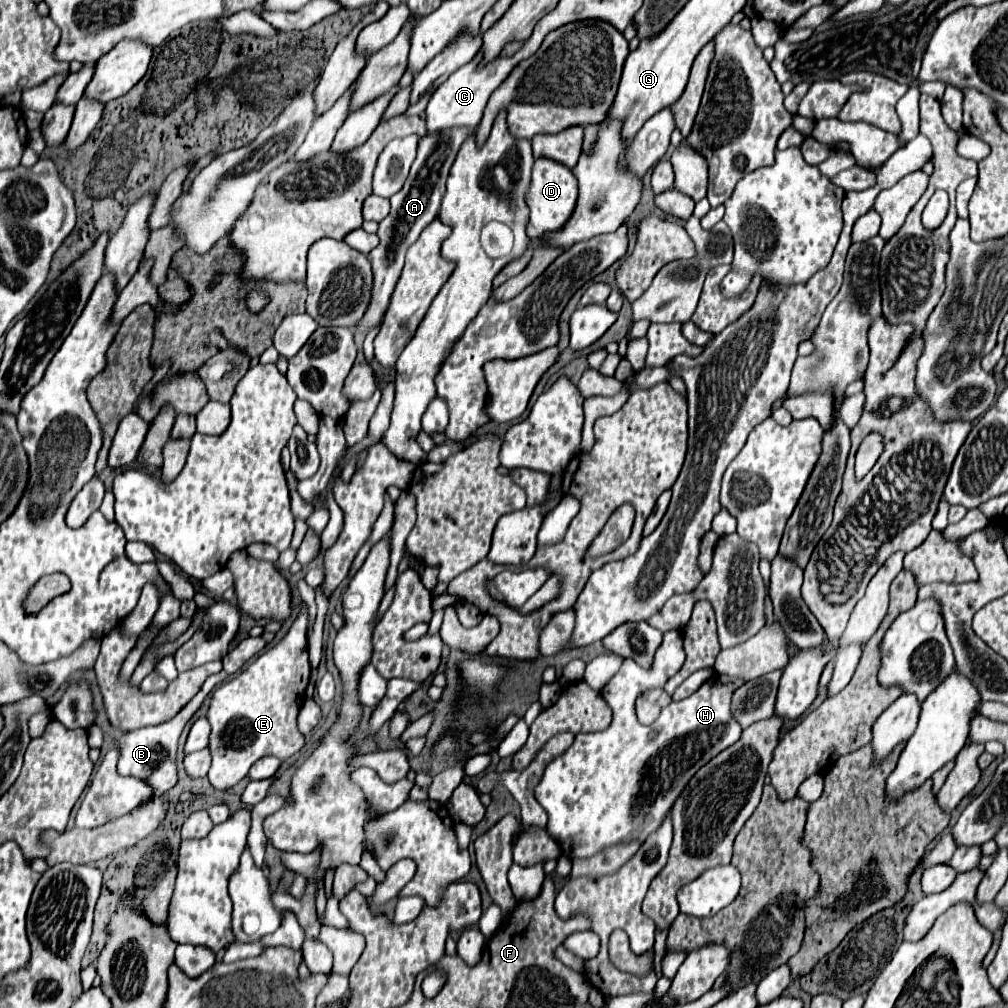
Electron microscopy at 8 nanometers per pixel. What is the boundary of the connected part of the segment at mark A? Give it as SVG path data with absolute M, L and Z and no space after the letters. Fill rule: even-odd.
M443 129L443 133L435 133L435 137L421 137L419 139L417 159L411 167L411 173L405 181L405 187L391 197L391 213L379 223L377 235L379 235L381 243L377 249L373 249L369 253L371 265L373 265L373 275L375 275L373 297L371 297L371 305L369 305L367 313L355 325L357 331L367 333L371 327L381 323L381 319L387 311L391 293L395 289L395 283L399 281L405 253L417 241L417 237L421 235L421 229L425 229L437 217L439 203L441 203L441 197L445 193L445 181L447 181L449 169L457 157L461 143L467 137L469 137L469 129Z

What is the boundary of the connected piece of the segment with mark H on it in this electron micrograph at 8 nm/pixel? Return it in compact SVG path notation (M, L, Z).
M679 631L663 635L651 669L625 659L619 673L601 689L603 699L613 711L611 725L597 733L575 735L573 745L545 767L533 793L549 813L549 835L557 839L561 851L571 859L591 857L617 843L643 841L661 825L683 785L687 785L697 769L739 741L743 729L731 713L731 697L745 681L729 675L711 677L687 699L671 701L651 725L637 721L637 693L641 695L649 687L663 687L681 669L683 661L685 651Z

